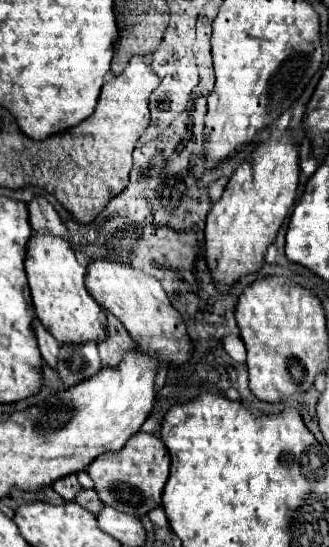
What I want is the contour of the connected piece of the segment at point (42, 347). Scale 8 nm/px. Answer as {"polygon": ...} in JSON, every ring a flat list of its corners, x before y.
{"polygon":[[39,319,33,321,33,327,35,327,37,341,39,341,39,351,45,359,45,363,55,371,55,363,57,363,57,355,59,355,59,343,55,341,55,337,45,327,41,327]]}

